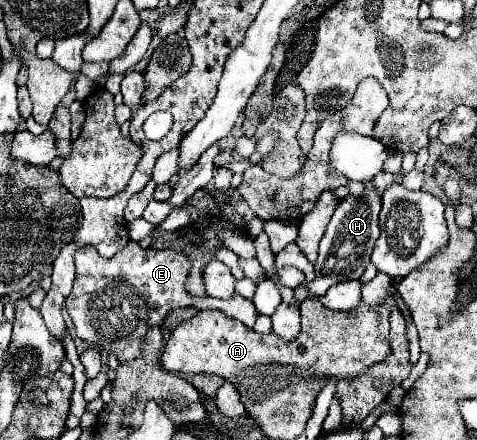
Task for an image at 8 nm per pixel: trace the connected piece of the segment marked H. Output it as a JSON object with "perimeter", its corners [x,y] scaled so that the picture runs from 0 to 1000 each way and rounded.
{"perimeter":[[[765,411],[765,443],[744,448],[732,443],[706,461],[706,475],[690,502],[690,516],[669,552],[669,584],[660,593],[660,634],[635,639],[631,652],[660,675],[686,666],[686,657],[702,643],[753,634],[765,607],[774,602],[778,566],[795,539],[795,480],[799,480],[799,443],[790,439],[782,411]]]}

